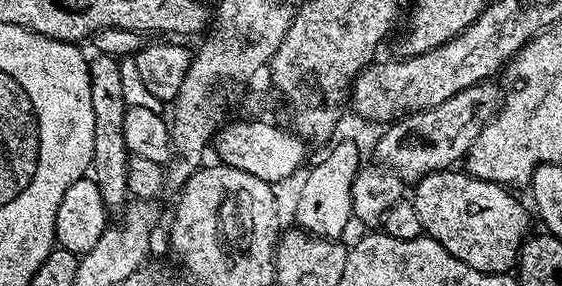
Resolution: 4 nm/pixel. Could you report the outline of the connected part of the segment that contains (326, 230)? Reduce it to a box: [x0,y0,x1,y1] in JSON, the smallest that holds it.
[296,140,362,240]

